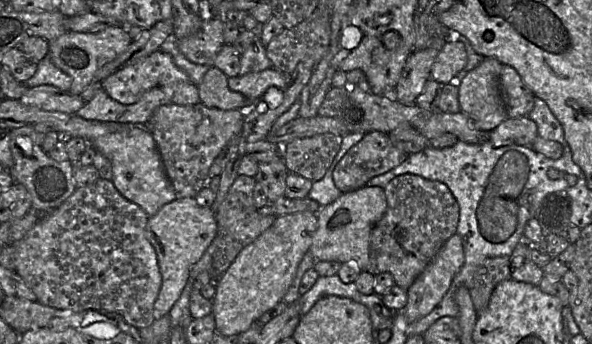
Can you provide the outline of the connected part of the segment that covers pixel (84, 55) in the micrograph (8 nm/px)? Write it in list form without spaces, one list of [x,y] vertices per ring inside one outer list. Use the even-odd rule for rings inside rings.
[[[109,27],[97,33],[67,31],[57,39],[48,42],[48,56],[51,61],[73,80],[68,92],[79,95],[92,82],[96,72],[124,53],[133,41],[127,27]]]

